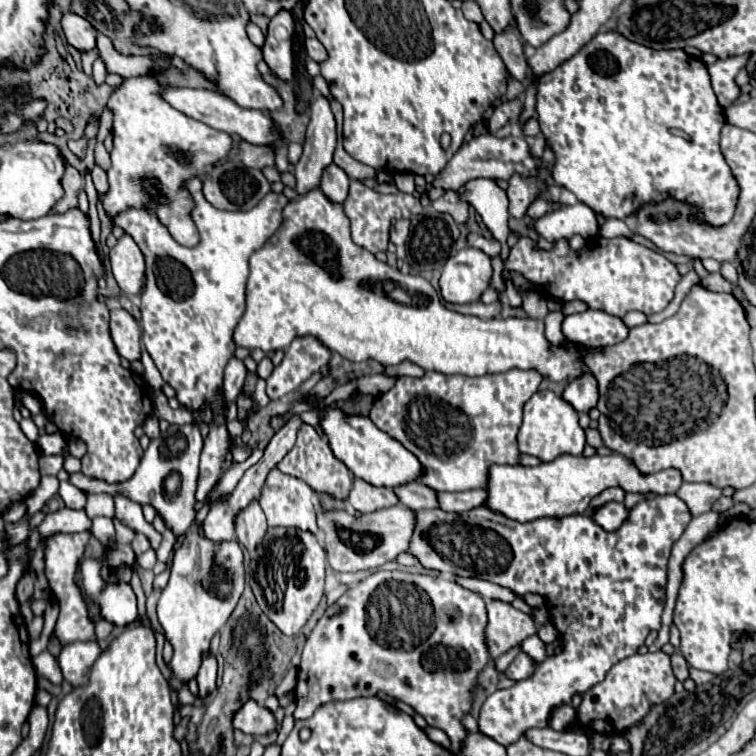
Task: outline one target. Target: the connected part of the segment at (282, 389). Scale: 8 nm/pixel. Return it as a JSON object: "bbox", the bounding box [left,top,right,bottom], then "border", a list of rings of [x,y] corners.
{"bbox":[267,336,331,400],"border":[[[301,336],[285,348],[283,362],[267,378],[267,394],[279,400],[283,394],[297,390],[311,374],[327,366],[331,350],[315,336]]]}

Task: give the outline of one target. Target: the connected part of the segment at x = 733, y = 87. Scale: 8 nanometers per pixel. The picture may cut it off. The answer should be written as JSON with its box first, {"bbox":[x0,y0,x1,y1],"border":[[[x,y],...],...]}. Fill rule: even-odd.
{"bbox":[709,56,749,108],"border":[[[735,56],[729,60],[717,60],[715,64],[709,66],[711,84],[723,108],[727,108],[739,96],[739,86],[735,84],[735,76],[745,66],[747,58],[749,56]]]}

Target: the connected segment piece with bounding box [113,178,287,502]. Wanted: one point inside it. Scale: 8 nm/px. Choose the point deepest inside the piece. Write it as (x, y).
(194, 296)

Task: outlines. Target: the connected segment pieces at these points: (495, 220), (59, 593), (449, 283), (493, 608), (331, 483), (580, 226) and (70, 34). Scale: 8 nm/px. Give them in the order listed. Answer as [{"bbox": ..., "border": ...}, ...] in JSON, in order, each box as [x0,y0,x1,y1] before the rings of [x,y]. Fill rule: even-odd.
[{"bbox":[465,178,509,259],"border":[[[481,178],[481,180],[469,180],[465,186],[465,200],[475,206],[477,214],[481,216],[485,228],[489,234],[501,244],[501,258],[507,259],[509,246],[507,236],[509,236],[509,212],[507,212],[507,194],[501,190],[493,180]]]},{"bbox":[45,532,95,644],"border":[[[81,532],[81,534],[57,534],[53,538],[47,540],[47,550],[45,550],[45,576],[49,580],[51,592],[57,596],[61,612],[59,612],[59,620],[55,626],[55,634],[61,640],[61,644],[67,642],[77,642],[77,640],[95,640],[95,632],[93,632],[93,622],[89,620],[87,614],[87,602],[81,594],[81,590],[77,588],[75,582],[75,574],[77,574],[77,564],[83,558],[87,540],[89,540],[89,532]]]},{"bbox":[441,248,491,304],"border":[[[463,248],[451,256],[441,270],[441,296],[445,302],[453,304],[479,302],[481,292],[489,286],[491,274],[491,258],[485,252],[477,248]]]},{"bbox":[485,600,537,658],"border":[[[501,600],[487,602],[487,616],[489,620],[485,626],[485,644],[491,658],[499,658],[515,644],[521,644],[525,636],[537,632],[535,622],[527,614]]]},{"bbox":[277,426,353,498],"border":[[[301,426],[297,432],[297,442],[293,446],[293,450],[285,456],[285,460],[281,460],[281,464],[277,466],[283,474],[301,478],[303,482],[307,482],[313,490],[317,492],[327,492],[335,498],[345,498],[349,494],[349,488],[353,484],[353,474],[349,472],[349,468],[345,468],[345,464],[341,464],[333,452],[329,452],[329,444],[325,444],[325,438],[317,434],[315,428],[311,426]]]},{"bbox":[535,202,599,240],"border":[[[579,202],[575,206],[565,206],[549,212],[547,216],[535,222],[535,230],[547,240],[571,238],[573,234],[591,238],[599,232],[599,224],[595,212]]]},{"bbox":[61,12,97,52],"border":[[[65,12],[61,18],[61,26],[63,26],[63,32],[65,32],[69,44],[73,44],[77,50],[83,52],[83,50],[95,48],[97,30],[85,18],[81,18],[73,12]]]}]

